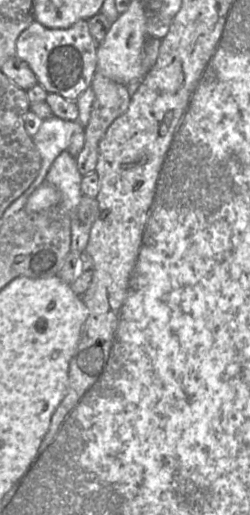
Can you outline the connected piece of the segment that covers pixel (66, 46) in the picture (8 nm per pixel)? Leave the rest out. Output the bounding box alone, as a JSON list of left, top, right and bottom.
[16,20,97,101]

